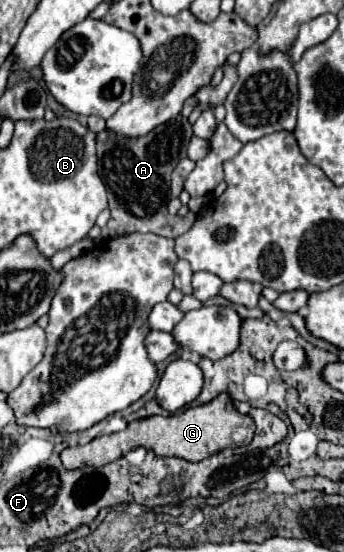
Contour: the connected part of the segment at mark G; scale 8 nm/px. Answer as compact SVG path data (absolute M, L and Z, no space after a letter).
M219 394L209 404L187 408L181 414L173 414L167 418L149 416L143 420L135 420L121 432L97 436L95 440L91 440L85 446L65 448L61 452L61 460L63 460L63 466L69 470L77 470L83 466L103 466L103 464L109 464L111 460L117 460L119 456L127 454L129 450L143 446L147 450L153 450L157 456L177 456L177 458L189 460L189 462L199 462L215 452L221 452L223 448L235 448L235 446L249 444L253 440L253 434L255 434L255 424L251 420L251 416L239 414L233 406L233 400L227 394Z

